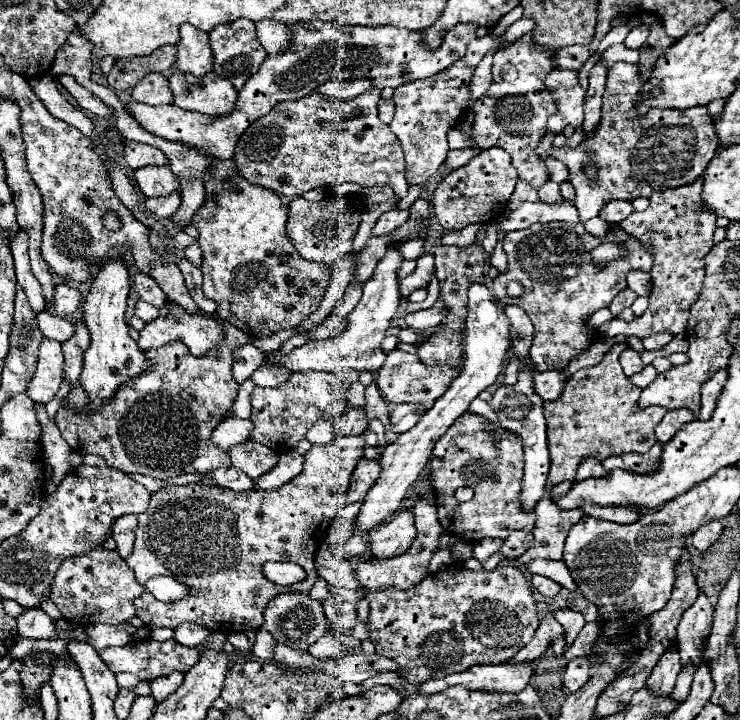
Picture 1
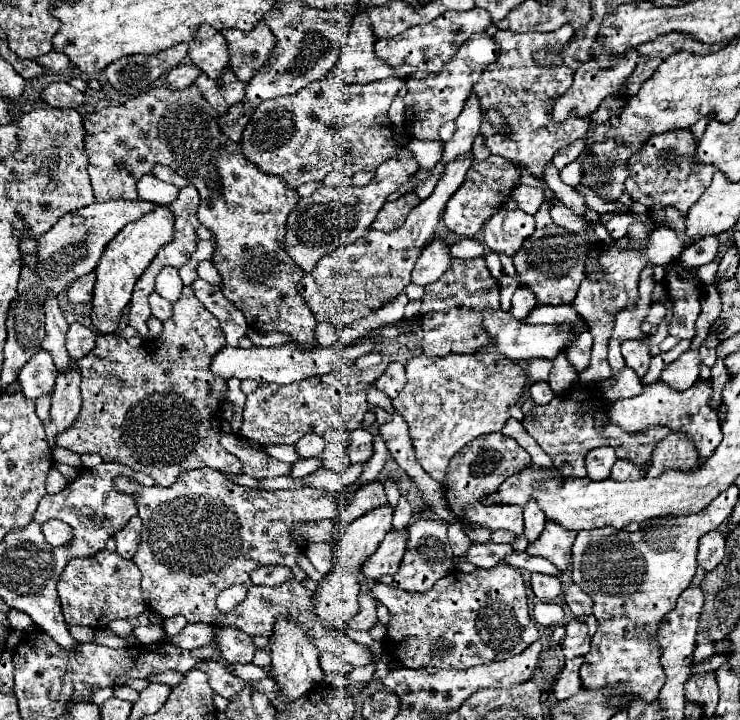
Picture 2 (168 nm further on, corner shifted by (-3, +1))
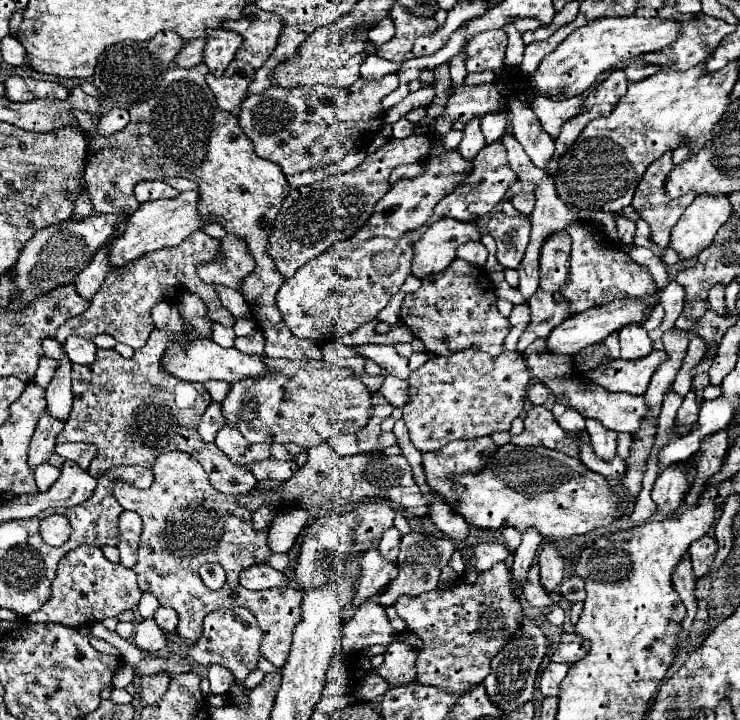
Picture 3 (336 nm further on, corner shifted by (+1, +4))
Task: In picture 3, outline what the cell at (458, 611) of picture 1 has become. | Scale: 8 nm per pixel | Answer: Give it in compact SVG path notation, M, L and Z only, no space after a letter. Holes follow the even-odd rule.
M505 562L495 564L493 568L479 572L477 580L469 584L467 580L455 580L449 590L429 590L421 596L401 596L397 604L393 604L397 614L405 620L407 630L415 634L419 640L423 640L423 646L417 650L417 682L421 684L437 684L441 688L447 688L449 692L461 690L461 686L479 684L489 674L489 664L501 652L501 648L511 640L511 636L521 628L523 618L523 606L521 600L515 596L511 570Z

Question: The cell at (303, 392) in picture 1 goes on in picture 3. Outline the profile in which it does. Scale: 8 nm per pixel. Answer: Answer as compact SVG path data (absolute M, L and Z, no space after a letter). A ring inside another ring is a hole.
M269 358L267 364L277 370L277 376L249 378L235 382L229 396L221 402L227 424L233 424L249 442L295 442L303 448L311 448L323 440L339 434L355 434L363 428L371 416L371 392L349 368L339 368L327 360L285 360Z

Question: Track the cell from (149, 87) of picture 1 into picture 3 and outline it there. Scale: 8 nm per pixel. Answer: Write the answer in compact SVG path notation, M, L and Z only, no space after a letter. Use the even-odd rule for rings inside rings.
M205 38L185 42L183 48L181 48L181 54L175 60L175 64L179 68L195 68L197 64L203 62L203 46L205 46Z

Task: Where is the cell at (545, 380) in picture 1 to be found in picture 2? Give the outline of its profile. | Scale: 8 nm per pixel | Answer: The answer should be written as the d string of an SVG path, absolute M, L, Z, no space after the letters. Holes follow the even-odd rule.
M545 381L533 383L531 389L529 389L529 395L531 395L531 399L533 399L535 405L547 405L555 397L553 391L551 391L551 387L549 387L549 383L545 383Z

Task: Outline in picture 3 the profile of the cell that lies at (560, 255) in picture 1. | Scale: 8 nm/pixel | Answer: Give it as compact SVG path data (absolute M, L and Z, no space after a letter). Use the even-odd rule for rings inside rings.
M557 232L557 236L549 236L541 248L541 264L539 278L541 290L557 292L569 280L569 252L571 238L567 232Z

